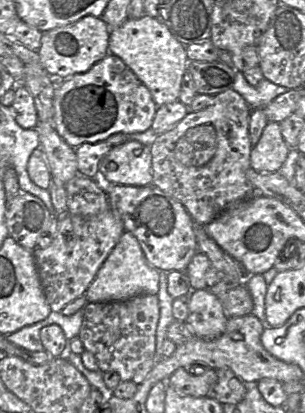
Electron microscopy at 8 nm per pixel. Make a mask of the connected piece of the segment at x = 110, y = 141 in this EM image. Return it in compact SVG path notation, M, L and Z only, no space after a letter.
M116 133L97 143L84 143L75 149L78 174L96 178L100 161L116 145L128 142L129 134Z

